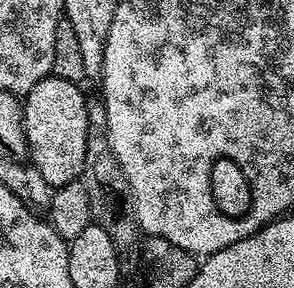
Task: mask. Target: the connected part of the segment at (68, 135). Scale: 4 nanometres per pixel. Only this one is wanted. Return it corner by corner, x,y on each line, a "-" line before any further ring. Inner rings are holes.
54,74
46,76
33,90
27,93
22,101
23,121
25,122
25,138
27,151
34,171
39,171
39,176
45,183
51,184
52,189
60,188
66,184
74,184
80,179
85,166
86,146
86,95
84,89
73,82
65,82

